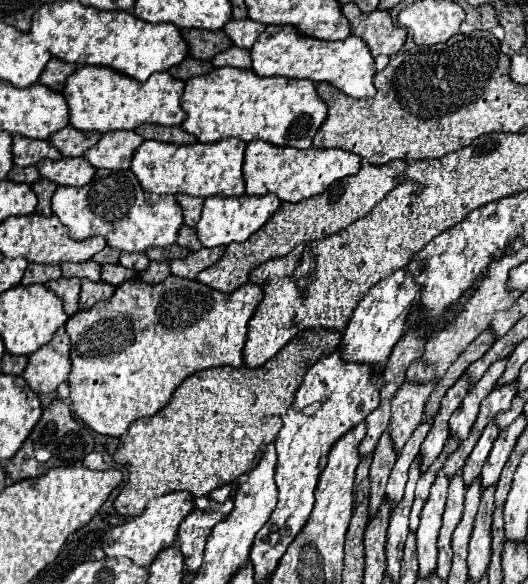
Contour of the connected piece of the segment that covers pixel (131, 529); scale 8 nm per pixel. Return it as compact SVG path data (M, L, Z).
M184 490L154 498L138 518L108 530L102 538L102 548L108 558L130 558L132 562L148 568L148 564L152 564L152 560L164 548L170 548L178 540L178 528L192 510L194 510L194 496Z

